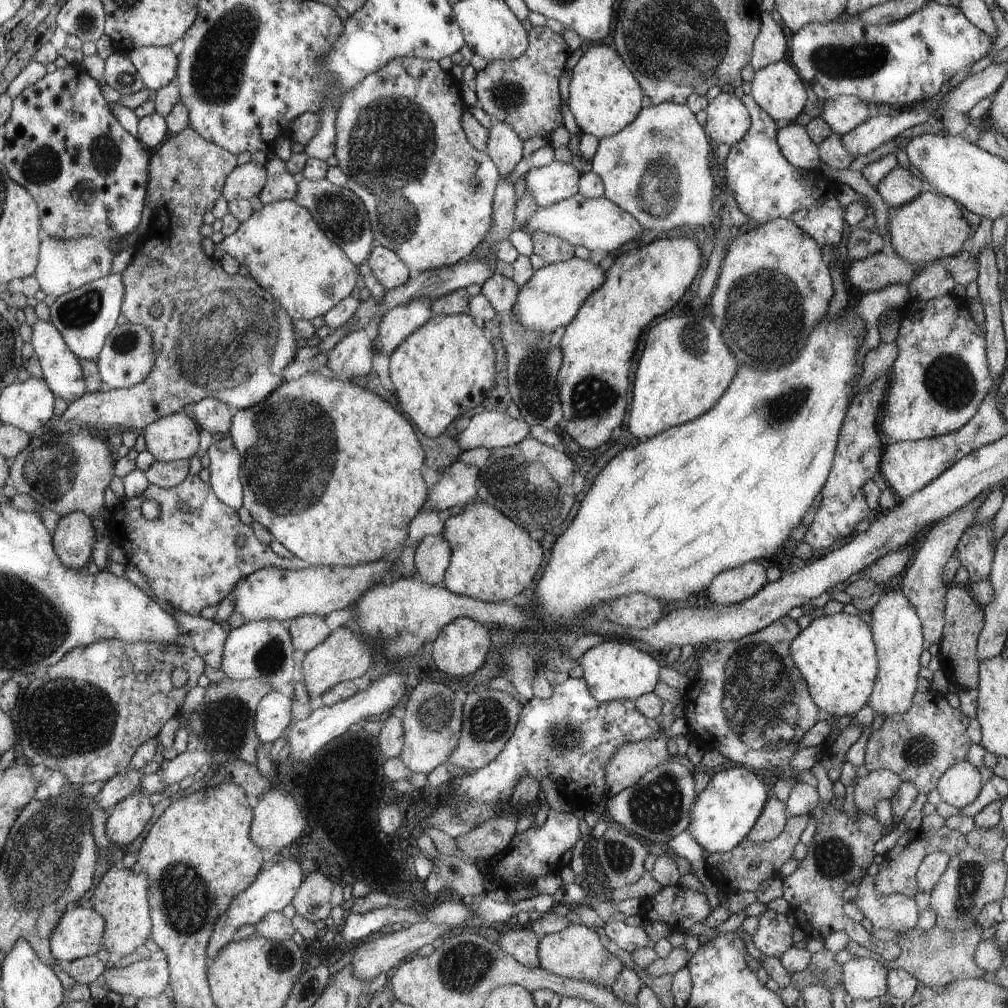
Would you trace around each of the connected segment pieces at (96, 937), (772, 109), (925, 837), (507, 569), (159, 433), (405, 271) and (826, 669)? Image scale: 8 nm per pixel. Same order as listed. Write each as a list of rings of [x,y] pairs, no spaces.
[[[73,906],[64,912],[51,936],[51,952],[55,960],[67,965],[79,958],[94,956],[102,944],[105,920],[95,911]]]
[[[784,59],[755,72],[750,90],[760,108],[777,125],[780,120],[792,120],[798,116],[806,104],[806,86]]]
[[[948,827],[930,832],[908,831],[900,837],[892,850],[883,854],[883,862],[879,864],[879,871],[874,877],[874,890],[884,896],[902,894],[913,898],[918,891],[918,868],[922,866],[923,860],[932,853],[948,854],[952,858],[962,852],[966,845],[965,834]]]
[[[482,500],[465,505],[460,514],[450,517],[441,535],[452,550],[442,586],[487,603],[510,602],[526,590],[544,560],[542,546],[528,536],[527,529]]]
[[[182,411],[149,424],[142,435],[155,460],[189,460],[198,452],[198,428]]]
[[[380,245],[371,252],[371,258],[367,263],[378,282],[386,290],[398,288],[412,276],[408,266],[398,258],[395,252]]]
[[[844,611],[832,616],[823,614],[814,618],[809,626],[796,636],[791,644],[791,656],[807,681],[811,696],[822,715],[846,717],[856,714],[868,702],[868,698],[871,698],[872,686],[875,686],[874,678],[878,678],[879,674],[879,656],[878,650],[874,650],[874,642],[870,628],[862,622],[862,618],[844,614]]]

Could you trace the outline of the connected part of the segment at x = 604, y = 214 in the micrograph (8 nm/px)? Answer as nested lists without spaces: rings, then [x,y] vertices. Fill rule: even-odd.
[[[578,192],[570,196],[568,200],[556,202],[546,208],[544,206],[537,208],[522,230],[530,235],[534,232],[548,232],[548,234],[560,236],[562,240],[574,246],[584,246],[590,252],[594,250],[614,252],[616,248],[624,246],[632,238],[638,238],[638,236],[641,238],[644,228],[643,225],[638,224],[638,221],[631,213],[626,212],[606,197],[589,199]]]

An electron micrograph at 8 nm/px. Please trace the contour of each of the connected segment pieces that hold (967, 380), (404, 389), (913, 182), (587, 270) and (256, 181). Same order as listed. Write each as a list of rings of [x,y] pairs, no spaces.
[[[953,294],[928,302],[910,300],[902,312],[895,339],[899,353],[889,369],[891,382],[880,428],[890,442],[933,439],[960,430],[994,386],[982,324],[974,321],[966,300]]]
[[[462,313],[457,315],[448,315],[448,316],[438,316],[432,315],[430,320],[422,326],[422,328],[418,328],[415,330],[396,350],[390,354],[390,364],[389,364],[389,373],[390,379],[394,384],[395,396],[397,396],[398,403],[400,403],[400,408],[403,409],[404,414],[408,416],[412,422],[420,428],[420,430],[427,437],[437,437],[443,434],[444,431],[447,430],[448,427],[451,426],[452,422],[454,422],[455,418],[462,416],[465,412],[476,408],[482,404],[482,400],[486,400],[486,396],[490,394],[492,388],[495,384],[492,384],[492,378],[494,378],[494,348],[492,348],[492,344],[486,340],[486,336],[482,334],[482,330],[472,322],[472,318],[468,313]]]
[[[896,167],[878,184],[876,190],[888,207],[900,208],[922,194],[922,180],[912,171]]]
[[[575,256],[560,264],[544,265],[536,270],[528,284],[520,287],[512,308],[516,312],[514,318],[520,320],[520,324],[524,324],[528,330],[553,333],[556,328],[570,324],[579,314],[580,307],[606,282],[606,274],[598,268],[598,263],[590,259],[583,260]]]
[[[252,161],[237,166],[223,188],[222,198],[232,200],[252,200],[257,198],[267,184],[268,173],[264,165]]]

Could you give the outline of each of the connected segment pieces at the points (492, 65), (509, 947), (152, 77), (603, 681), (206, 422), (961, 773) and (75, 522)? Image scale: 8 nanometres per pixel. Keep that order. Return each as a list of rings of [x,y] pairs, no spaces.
[[[532,27],[531,47],[526,54],[516,60],[497,60],[489,62],[484,68],[476,73],[476,96],[478,106],[488,114],[491,122],[506,122],[516,134],[526,142],[532,136],[549,138],[554,128],[562,126],[562,114],[560,114],[560,94],[558,94],[558,78],[564,70],[564,62],[568,58],[568,46],[562,40],[562,35],[554,34],[548,27]]]
[[[530,925],[504,927],[499,939],[502,952],[513,956],[520,964],[528,968],[540,967],[539,963],[539,942],[541,937],[535,933]]]
[[[140,47],[128,52],[144,87],[156,92],[176,81],[179,57],[172,47]]]
[[[607,640],[589,648],[578,660],[583,679],[590,686],[592,696],[600,701],[633,700],[652,692],[658,686],[660,664],[648,654],[634,648],[629,641]]]
[[[202,398],[189,406],[200,428],[204,428],[214,437],[226,436],[229,432],[233,410],[226,402],[216,398]]]
[[[964,761],[948,770],[938,782],[941,800],[959,809],[972,804],[983,787],[978,769]]]
[[[73,512],[61,516],[52,536],[60,560],[68,568],[84,572],[92,556],[92,544],[97,540],[87,513]]]

